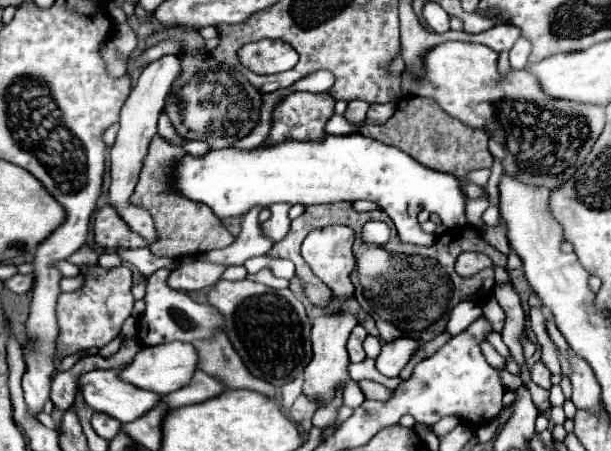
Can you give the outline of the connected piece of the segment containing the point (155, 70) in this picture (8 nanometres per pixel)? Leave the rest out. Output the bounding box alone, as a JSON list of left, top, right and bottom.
[109,55,179,241]

